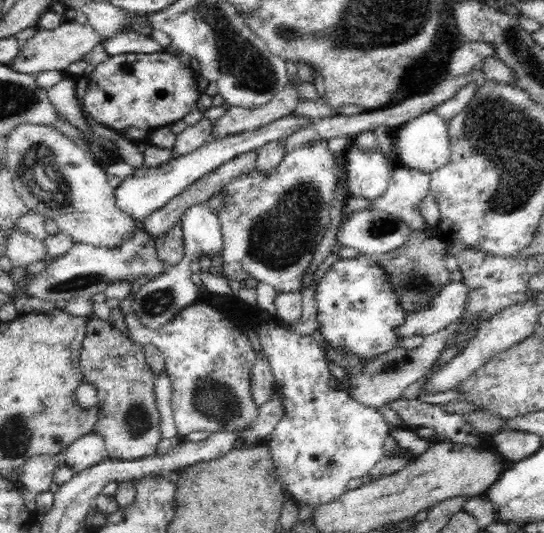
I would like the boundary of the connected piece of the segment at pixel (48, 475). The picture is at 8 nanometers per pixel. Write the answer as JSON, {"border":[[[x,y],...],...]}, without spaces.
{"border":[[[40,454],[27,458],[22,465],[19,481],[30,493],[42,493],[54,487],[52,474],[56,468],[53,455]]]}

